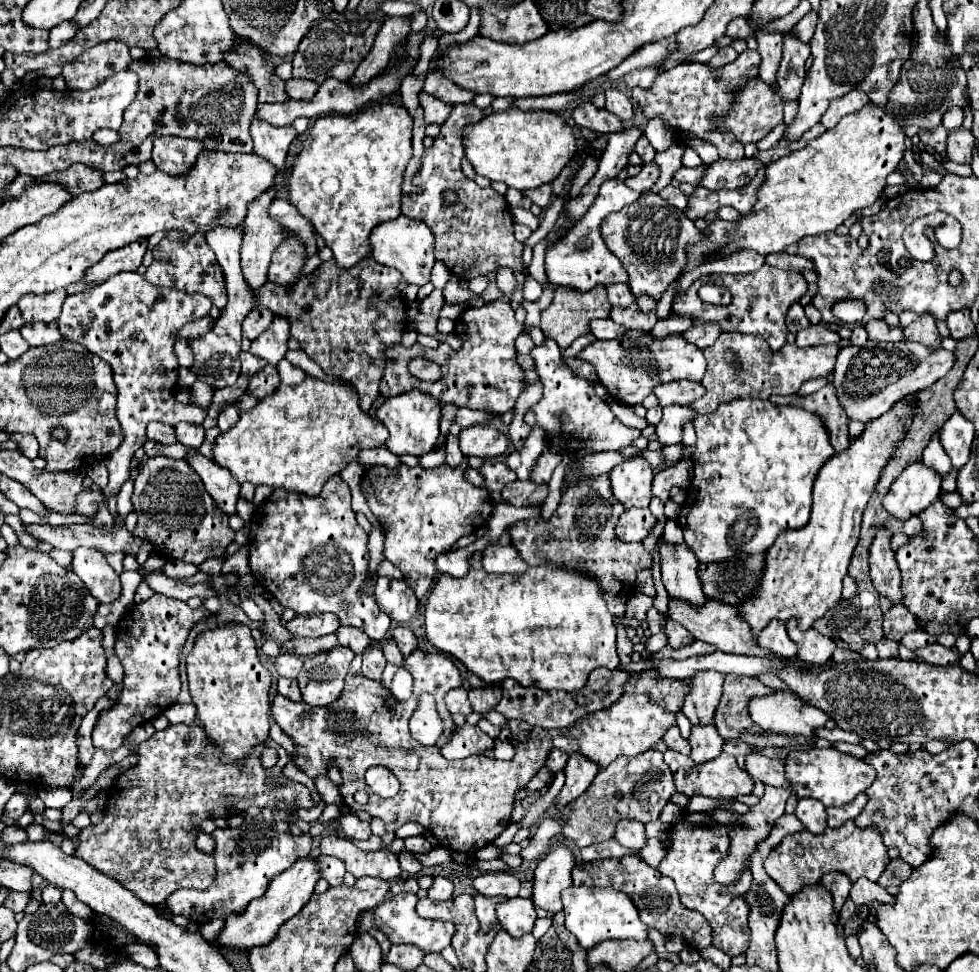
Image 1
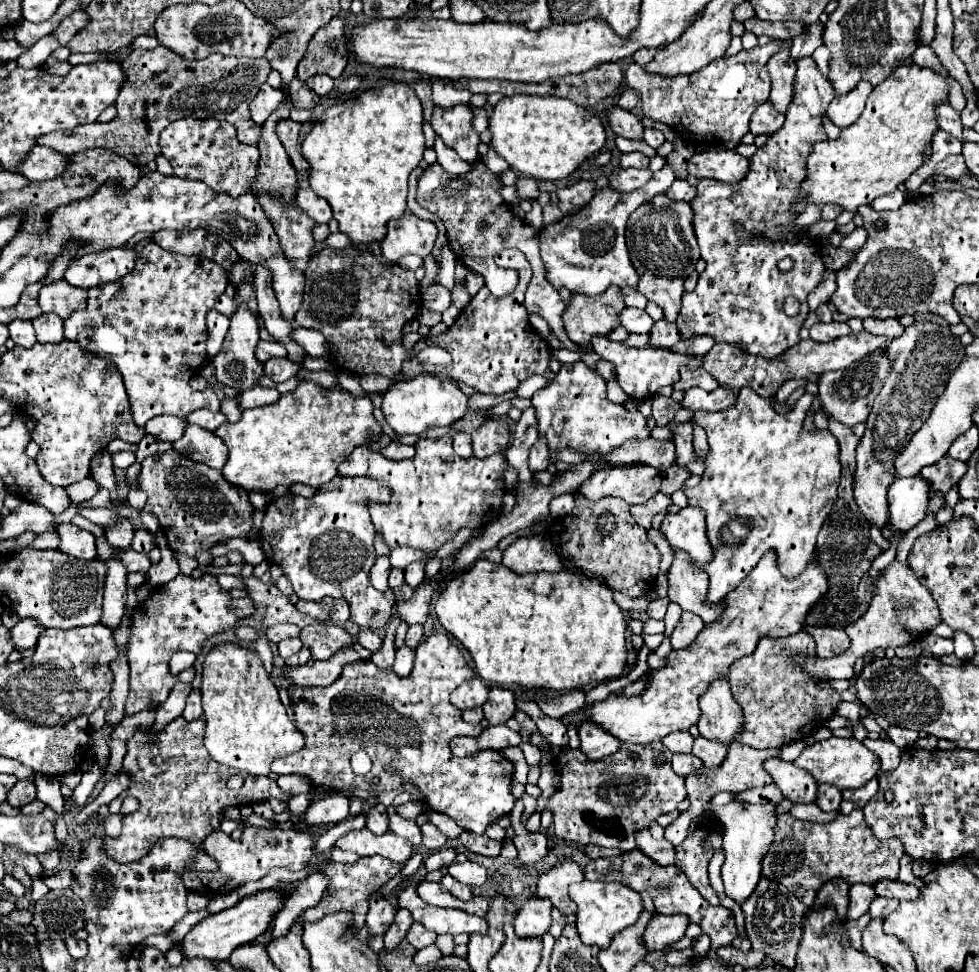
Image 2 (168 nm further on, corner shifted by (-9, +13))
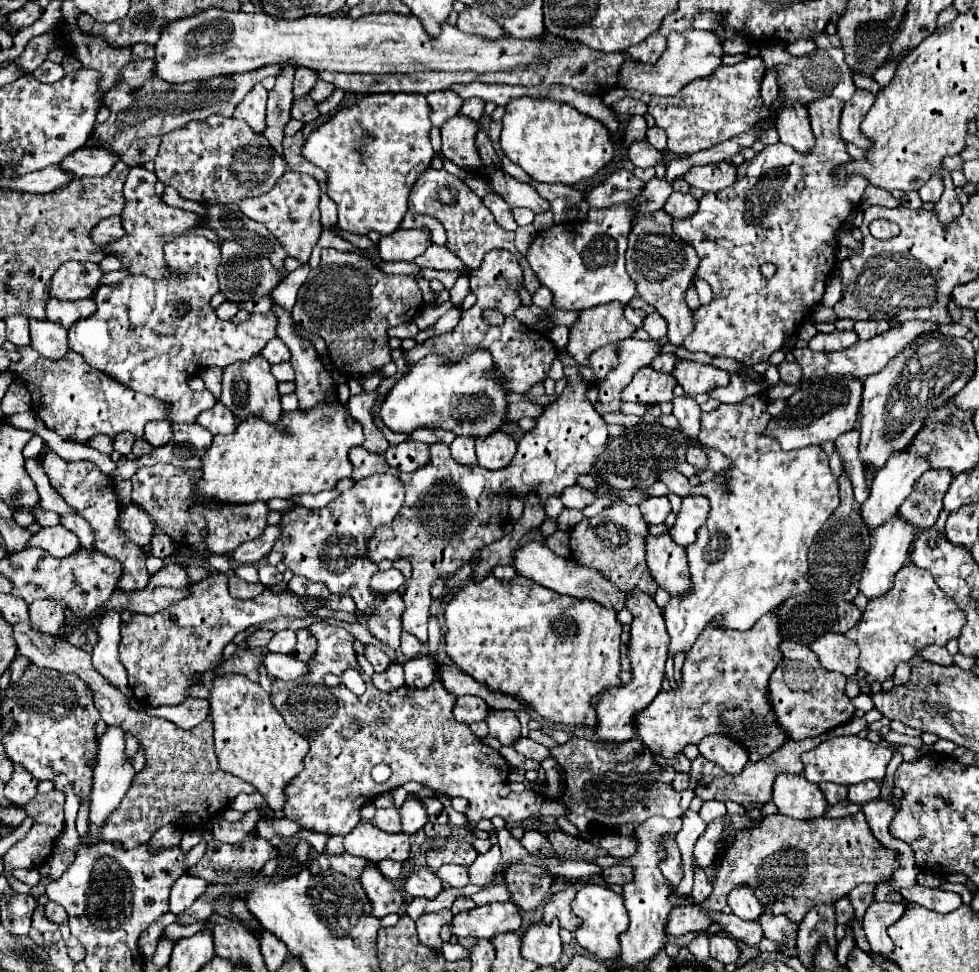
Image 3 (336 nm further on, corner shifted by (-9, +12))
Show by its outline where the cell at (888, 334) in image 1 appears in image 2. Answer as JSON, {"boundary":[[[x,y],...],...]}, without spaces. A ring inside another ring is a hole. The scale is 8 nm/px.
{"boundary":[[[867,317],[863,321],[863,327],[873,333],[873,335],[883,335],[887,339],[895,339],[903,333],[903,325],[897,321],[897,319],[873,319],[873,317]]]}

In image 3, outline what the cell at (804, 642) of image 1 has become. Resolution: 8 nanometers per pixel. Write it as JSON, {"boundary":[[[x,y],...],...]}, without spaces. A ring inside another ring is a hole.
{"boundary":[[[825,634],[811,644],[821,666],[831,672],[839,672],[845,678],[859,672],[859,648],[843,634]]]}

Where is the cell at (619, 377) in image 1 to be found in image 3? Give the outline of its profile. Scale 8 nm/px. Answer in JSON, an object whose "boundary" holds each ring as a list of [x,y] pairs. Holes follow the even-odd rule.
{"boundary":[[[651,366],[637,370],[633,382],[623,390],[625,402],[639,404],[663,404],[673,400],[675,378],[671,374],[659,374],[651,370]]]}

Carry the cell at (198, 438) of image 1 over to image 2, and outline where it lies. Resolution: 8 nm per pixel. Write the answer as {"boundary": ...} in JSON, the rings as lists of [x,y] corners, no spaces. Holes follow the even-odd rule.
{"boundary":[[[199,409],[199,411],[193,411],[189,417],[187,417],[187,423],[193,423],[193,425],[199,425],[207,431],[215,431],[221,423],[225,423],[225,415],[223,413],[213,413],[213,411],[207,411],[207,409]]]}

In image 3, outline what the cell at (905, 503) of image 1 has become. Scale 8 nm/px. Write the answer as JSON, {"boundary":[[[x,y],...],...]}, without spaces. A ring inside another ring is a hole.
{"boundary":[[[899,516],[891,518],[891,522],[885,522],[883,526],[879,526],[879,530],[873,530],[871,548],[867,552],[863,574],[861,574],[861,580],[859,580],[859,592],[867,600],[885,596],[891,590],[891,584],[893,584],[897,570],[907,562],[913,536],[915,536],[915,530],[911,530],[911,526],[907,526],[907,522],[903,522]]]}

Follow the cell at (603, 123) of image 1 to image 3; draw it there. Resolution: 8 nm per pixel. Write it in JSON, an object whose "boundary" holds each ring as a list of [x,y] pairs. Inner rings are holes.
{"boundary":[[[633,142],[629,148],[629,158],[639,168],[653,168],[657,164],[665,164],[663,154],[651,148],[647,142]]]}

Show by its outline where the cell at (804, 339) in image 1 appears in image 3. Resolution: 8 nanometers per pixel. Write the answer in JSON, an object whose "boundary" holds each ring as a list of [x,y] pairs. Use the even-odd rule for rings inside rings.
{"boundary":[[[835,330],[831,334],[819,332],[809,340],[809,348],[815,352],[839,352],[839,350],[847,350],[855,342],[857,342],[857,334],[853,330],[849,332]]]}

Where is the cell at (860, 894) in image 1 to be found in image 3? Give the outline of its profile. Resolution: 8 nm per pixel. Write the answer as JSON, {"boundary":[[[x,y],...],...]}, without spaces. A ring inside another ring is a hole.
{"boundary":[[[911,886],[911,888],[903,888],[899,892],[907,902],[917,902],[917,904],[931,908],[935,912],[941,912],[941,914],[953,912],[961,906],[961,896],[957,892],[947,892],[947,890],[941,890],[941,888]]]}

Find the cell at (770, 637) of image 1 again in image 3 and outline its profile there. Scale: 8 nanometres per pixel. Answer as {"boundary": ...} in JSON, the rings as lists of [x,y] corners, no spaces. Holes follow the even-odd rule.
{"boundary":[[[781,642],[783,662],[777,666],[777,670],[771,674],[769,682],[769,698],[777,716],[777,722],[791,734],[793,740],[805,740],[819,736],[833,726],[847,724],[853,714],[855,706],[851,704],[849,696],[845,694],[847,678],[841,674],[823,670],[819,660],[815,658],[813,650],[803,644],[795,642]]]}

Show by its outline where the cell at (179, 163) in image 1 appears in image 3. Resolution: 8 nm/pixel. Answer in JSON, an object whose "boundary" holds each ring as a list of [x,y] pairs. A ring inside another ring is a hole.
{"boundary":[[[211,116],[163,136],[155,158],[155,174],[165,186],[173,186],[181,198],[205,204],[237,204],[243,198],[267,194],[285,174],[285,160],[271,148],[263,134],[253,132],[247,122]]]}

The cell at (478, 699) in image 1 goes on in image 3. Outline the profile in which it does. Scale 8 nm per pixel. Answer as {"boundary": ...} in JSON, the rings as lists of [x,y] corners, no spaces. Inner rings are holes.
{"boundary":[[[501,710],[493,712],[487,716],[489,724],[489,734],[497,738],[503,746],[513,746],[521,738],[521,724],[511,710]]]}

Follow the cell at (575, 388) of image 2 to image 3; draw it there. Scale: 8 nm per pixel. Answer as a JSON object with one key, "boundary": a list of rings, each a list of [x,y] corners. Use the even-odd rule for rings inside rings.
{"boundary":[[[581,376],[569,380],[559,400],[547,406],[543,418],[537,420],[535,430],[523,436],[513,462],[503,470],[461,466],[451,458],[449,446],[443,444],[431,446],[429,466],[411,474],[391,470],[391,466],[387,466],[385,456],[381,454],[367,452],[361,446],[351,450],[349,460],[353,464],[355,480],[359,480],[359,474],[391,472],[397,474],[405,484],[405,500],[395,522],[375,532],[375,538],[369,542],[367,558],[371,558],[371,562],[375,564],[381,560],[399,560],[399,558],[411,562],[413,574],[405,584],[407,592],[403,596],[405,602],[403,630],[415,634],[421,640],[421,644],[427,642],[431,584],[439,576],[453,576],[463,564],[467,564],[473,558],[477,550],[503,536],[503,522],[505,524],[509,522],[509,500],[519,498],[525,502],[527,496],[537,494],[537,498],[545,504],[551,496],[559,496],[563,488],[575,486],[581,474],[589,474],[597,460],[597,454],[603,452],[603,448],[607,448],[611,438],[623,436],[625,428],[603,422],[601,416],[595,412],[593,404],[585,398],[589,386],[591,384],[585,382]],[[541,476],[543,476],[543,492],[541,492]],[[421,502],[423,510],[429,512],[425,520],[421,520],[419,516]],[[441,510],[447,510],[447,516],[443,516]]]}

